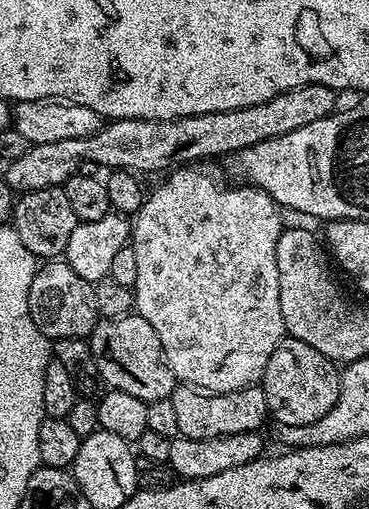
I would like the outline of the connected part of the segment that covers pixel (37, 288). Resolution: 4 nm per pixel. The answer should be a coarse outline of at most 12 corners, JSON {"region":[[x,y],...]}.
{"region":[[47,261],[29,285],[46,339],[87,339],[101,316],[93,284]]}

